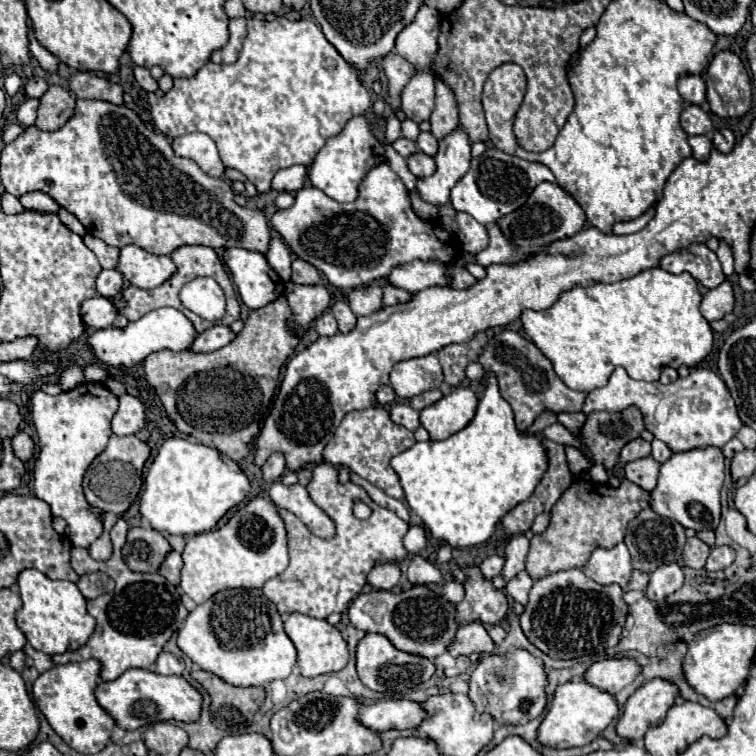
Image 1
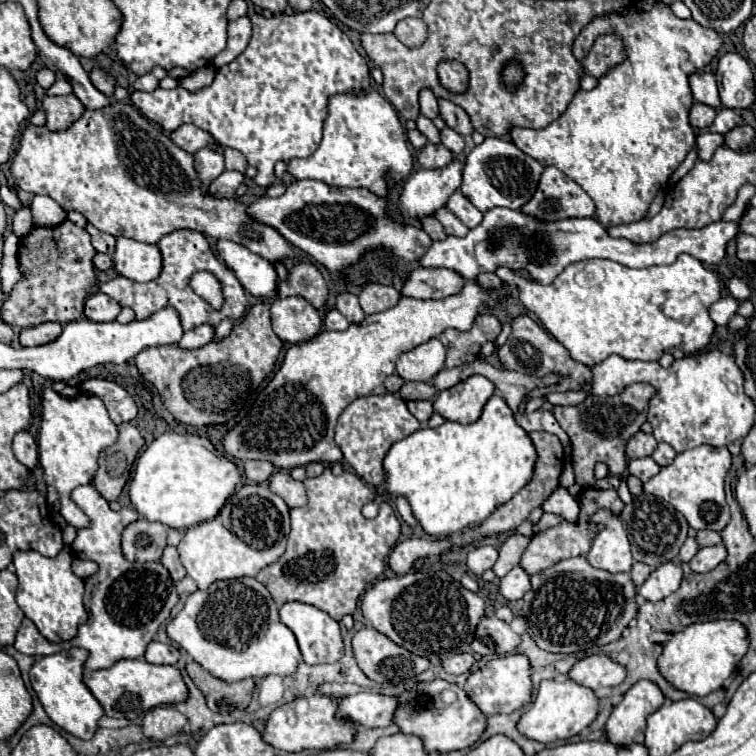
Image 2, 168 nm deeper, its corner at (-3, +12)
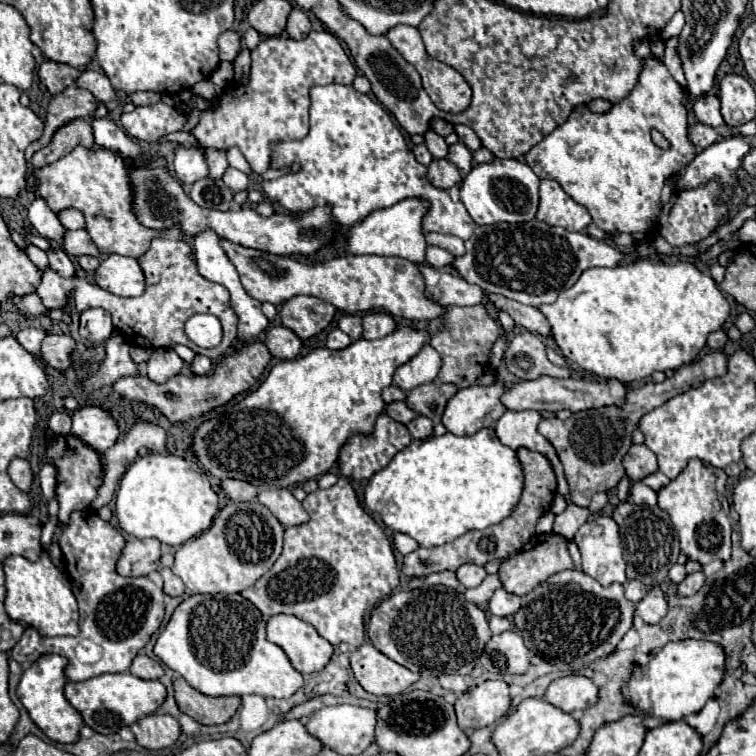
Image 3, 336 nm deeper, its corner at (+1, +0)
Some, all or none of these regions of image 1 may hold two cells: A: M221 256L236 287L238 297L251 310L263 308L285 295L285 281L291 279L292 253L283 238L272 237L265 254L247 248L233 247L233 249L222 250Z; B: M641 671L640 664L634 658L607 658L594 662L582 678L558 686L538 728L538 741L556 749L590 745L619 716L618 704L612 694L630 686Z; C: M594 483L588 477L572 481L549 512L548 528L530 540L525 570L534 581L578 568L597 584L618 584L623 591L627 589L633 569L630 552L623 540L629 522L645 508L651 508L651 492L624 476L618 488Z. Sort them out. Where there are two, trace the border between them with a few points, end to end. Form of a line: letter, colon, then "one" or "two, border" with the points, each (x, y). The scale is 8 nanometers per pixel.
A: two, border (265, 254), (267, 263), (284, 281)
B: two, border (581, 678), (607, 690), (611, 694)
C: two, border (622, 543), (616, 543), (609, 548), (599, 546), (588, 557), (583, 568)

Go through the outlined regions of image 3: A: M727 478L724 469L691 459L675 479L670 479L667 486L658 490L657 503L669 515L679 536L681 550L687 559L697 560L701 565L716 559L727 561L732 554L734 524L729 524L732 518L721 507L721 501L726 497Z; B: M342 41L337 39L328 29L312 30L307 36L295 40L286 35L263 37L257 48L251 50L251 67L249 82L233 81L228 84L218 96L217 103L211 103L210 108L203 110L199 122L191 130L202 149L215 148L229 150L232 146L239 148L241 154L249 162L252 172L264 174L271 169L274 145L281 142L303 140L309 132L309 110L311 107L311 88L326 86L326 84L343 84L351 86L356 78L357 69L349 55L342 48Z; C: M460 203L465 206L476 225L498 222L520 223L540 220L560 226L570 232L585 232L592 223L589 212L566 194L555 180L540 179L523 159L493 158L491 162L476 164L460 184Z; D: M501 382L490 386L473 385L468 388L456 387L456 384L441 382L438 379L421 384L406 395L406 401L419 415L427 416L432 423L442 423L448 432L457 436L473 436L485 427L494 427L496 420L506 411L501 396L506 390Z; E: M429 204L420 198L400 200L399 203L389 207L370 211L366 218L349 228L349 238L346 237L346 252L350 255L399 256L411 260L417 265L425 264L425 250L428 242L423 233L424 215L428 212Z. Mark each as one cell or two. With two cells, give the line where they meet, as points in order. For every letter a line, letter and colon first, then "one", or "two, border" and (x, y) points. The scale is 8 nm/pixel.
A: one
B: one
C: two, border (541, 179), (538, 187), (538, 204), (534, 215), (535, 218)
D: two, border (459, 389), (444, 405), (441, 416), (442, 422)
E: one

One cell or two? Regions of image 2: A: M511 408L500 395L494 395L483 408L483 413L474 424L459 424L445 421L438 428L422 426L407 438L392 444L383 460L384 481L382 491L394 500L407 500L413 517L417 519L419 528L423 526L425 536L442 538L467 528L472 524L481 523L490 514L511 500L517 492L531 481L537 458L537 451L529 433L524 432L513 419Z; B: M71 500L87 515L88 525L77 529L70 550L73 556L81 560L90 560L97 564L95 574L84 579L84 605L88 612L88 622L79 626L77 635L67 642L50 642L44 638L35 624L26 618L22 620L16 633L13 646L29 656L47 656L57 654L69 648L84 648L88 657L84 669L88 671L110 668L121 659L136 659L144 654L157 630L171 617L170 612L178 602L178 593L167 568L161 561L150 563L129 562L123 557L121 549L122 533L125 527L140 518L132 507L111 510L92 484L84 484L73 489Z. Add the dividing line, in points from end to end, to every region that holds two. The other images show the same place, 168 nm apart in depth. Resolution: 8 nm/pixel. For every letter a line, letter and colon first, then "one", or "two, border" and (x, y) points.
A: one
B: one

